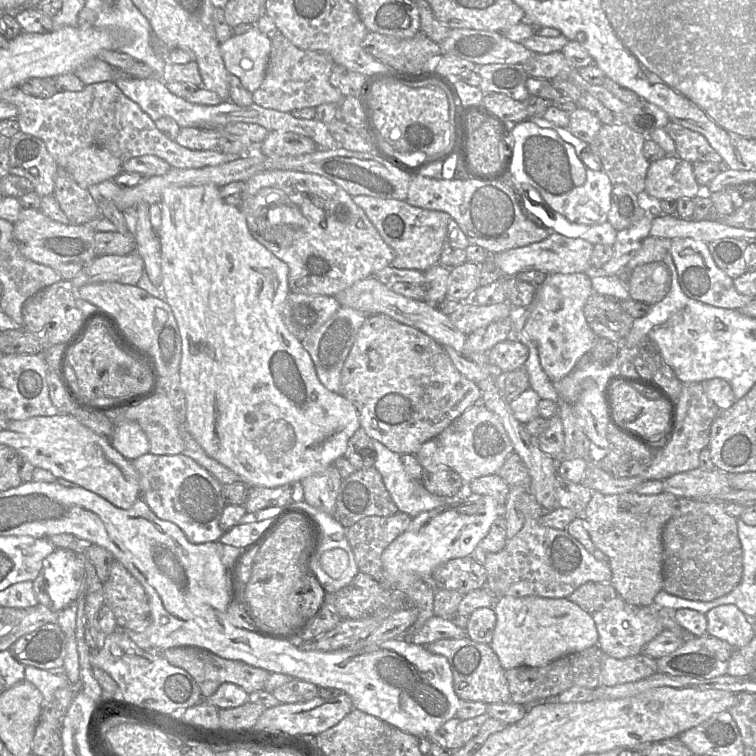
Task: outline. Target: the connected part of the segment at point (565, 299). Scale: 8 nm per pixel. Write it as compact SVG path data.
M589 273L549 274L536 288L523 332L535 344L542 369L552 382L574 370L578 360L593 347L597 335L587 323L584 306L594 293Z

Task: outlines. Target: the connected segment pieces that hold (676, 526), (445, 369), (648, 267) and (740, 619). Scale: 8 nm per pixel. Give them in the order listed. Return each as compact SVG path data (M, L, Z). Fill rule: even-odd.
M680 497L672 517L662 533L662 590L693 601L711 601L728 594L740 582L743 573L743 551L738 537L737 519L726 513L722 504Z
M385 314L368 316L360 327L342 367L341 394L358 410L365 432L401 455L416 455L423 443L481 401L479 386L455 368L443 346Z
M664 260L635 267L627 277L627 288L632 300L653 306L671 290L671 269Z
M733 604L717 606L705 614L706 634L729 643L734 649L746 646L755 636L747 617Z

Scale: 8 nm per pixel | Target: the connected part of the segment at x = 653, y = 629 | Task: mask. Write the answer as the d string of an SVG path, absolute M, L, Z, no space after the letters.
M619 596L607 602L591 616L598 632L599 648L615 659L625 659L640 654L644 646L664 629L655 605L633 606Z

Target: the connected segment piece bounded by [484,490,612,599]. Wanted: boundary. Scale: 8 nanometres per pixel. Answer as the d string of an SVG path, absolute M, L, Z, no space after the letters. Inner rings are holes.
M529 490L519 496L518 508L524 516L523 527L513 538L507 540L501 551L489 554L484 563L486 589L492 595L496 598L568 598L586 582L611 582L612 572L606 560L596 559L566 530L546 527L540 523L545 510Z

